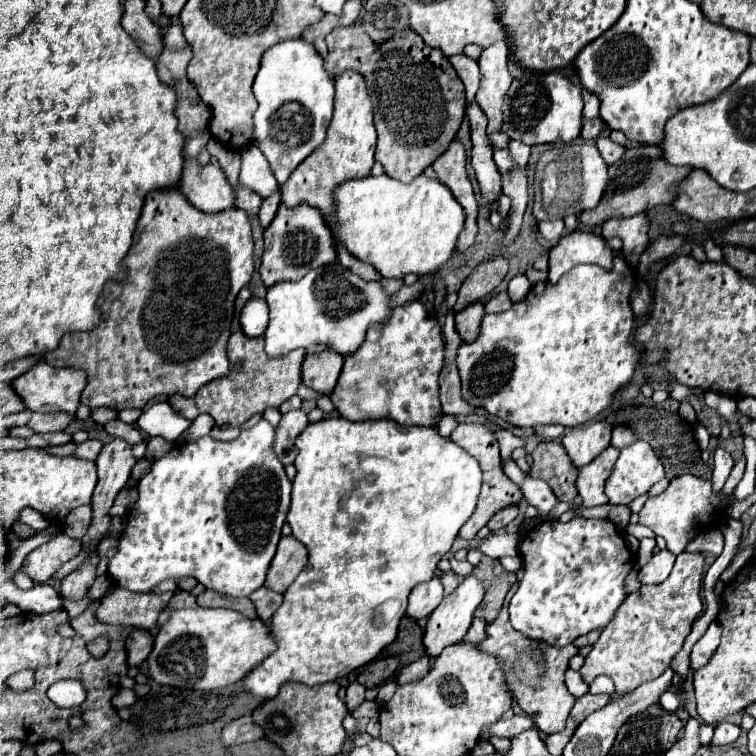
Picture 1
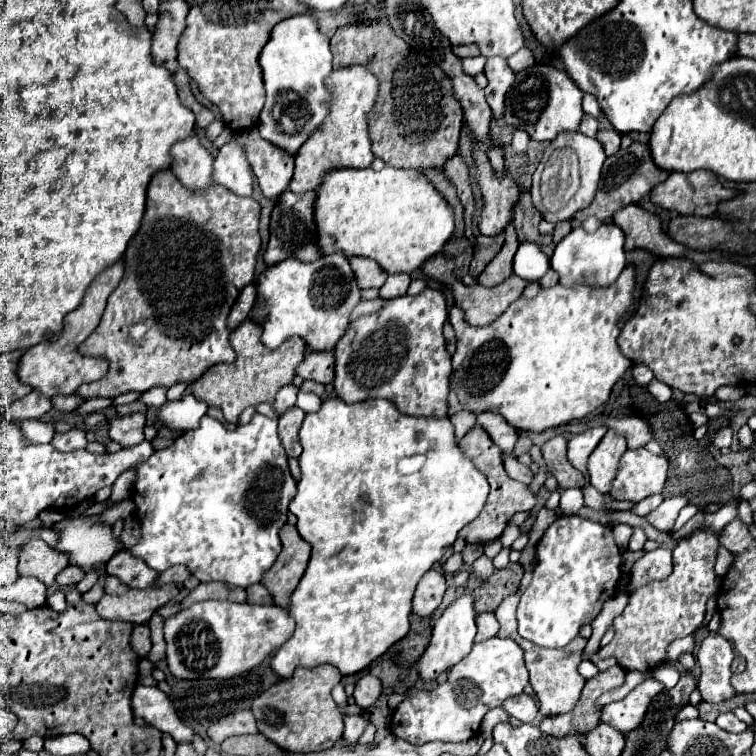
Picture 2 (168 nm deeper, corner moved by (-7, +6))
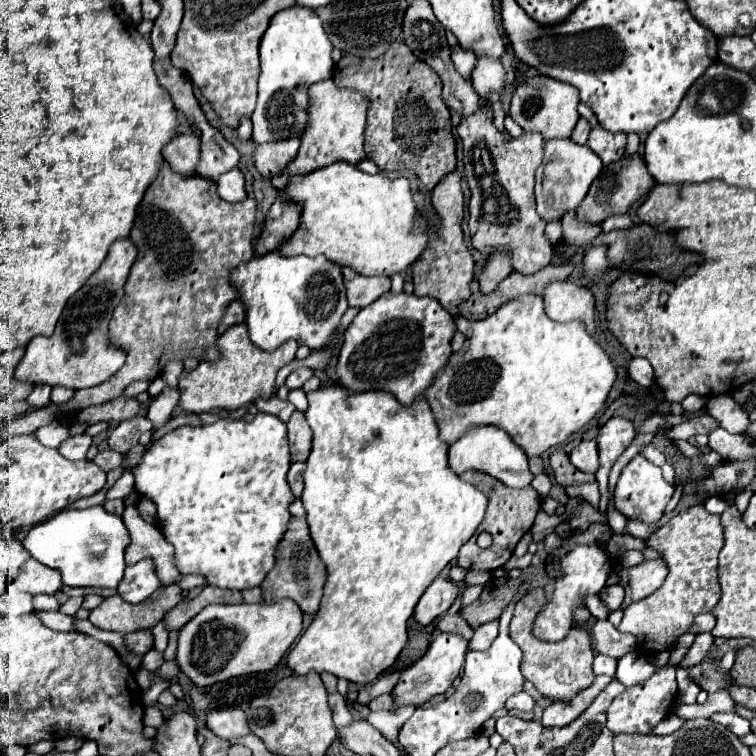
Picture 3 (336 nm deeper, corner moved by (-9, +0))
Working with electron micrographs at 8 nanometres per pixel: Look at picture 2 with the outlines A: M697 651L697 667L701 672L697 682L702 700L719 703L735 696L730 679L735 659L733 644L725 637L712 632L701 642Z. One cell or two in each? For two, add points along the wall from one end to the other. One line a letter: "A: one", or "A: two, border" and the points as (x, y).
A: one

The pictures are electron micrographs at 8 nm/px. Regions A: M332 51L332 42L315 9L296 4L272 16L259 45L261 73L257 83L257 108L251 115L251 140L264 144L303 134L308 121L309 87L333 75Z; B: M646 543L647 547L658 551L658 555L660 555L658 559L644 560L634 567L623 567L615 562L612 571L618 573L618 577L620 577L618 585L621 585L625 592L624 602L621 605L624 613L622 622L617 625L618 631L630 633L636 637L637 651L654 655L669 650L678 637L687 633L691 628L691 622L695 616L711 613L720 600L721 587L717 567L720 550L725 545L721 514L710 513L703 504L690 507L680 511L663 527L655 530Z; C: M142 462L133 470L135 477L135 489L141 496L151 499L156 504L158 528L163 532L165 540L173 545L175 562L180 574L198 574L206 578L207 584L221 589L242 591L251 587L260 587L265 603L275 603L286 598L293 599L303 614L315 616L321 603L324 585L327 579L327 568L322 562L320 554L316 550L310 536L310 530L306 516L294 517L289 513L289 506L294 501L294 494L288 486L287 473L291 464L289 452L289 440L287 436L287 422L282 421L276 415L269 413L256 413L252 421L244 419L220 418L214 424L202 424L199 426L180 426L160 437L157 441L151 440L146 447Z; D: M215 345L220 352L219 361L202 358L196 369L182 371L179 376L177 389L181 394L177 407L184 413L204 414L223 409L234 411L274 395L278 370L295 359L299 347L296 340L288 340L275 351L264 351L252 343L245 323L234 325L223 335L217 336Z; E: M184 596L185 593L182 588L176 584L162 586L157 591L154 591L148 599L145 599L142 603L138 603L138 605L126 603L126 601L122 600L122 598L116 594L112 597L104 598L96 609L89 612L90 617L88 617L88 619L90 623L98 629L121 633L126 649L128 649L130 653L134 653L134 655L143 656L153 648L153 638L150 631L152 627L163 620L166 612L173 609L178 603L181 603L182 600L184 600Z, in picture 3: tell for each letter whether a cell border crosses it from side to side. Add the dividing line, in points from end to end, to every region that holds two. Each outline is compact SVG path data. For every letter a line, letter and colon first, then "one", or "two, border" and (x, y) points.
A: one
B: two, border (658, 558), (667, 569), (663, 582), (656, 590), (644, 598), (634, 601), (623, 608)
C: two, border (291, 516), (275, 547), (274, 563), (261, 580), (259, 586)
D: one
E: two, border (150, 629), (142, 628), (123, 635)

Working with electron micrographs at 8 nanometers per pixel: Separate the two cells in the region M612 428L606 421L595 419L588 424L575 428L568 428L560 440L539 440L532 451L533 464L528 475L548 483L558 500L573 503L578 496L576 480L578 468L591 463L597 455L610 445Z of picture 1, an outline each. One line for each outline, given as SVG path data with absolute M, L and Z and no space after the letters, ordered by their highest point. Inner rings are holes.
M595 419L583 426L568 428L560 442L573 465L584 467L610 445L612 428L606 421Z
M539 440L534 449L531 454L533 467L528 471L528 475L548 483L560 502L573 503L578 496L576 487L578 468L571 462L560 440Z

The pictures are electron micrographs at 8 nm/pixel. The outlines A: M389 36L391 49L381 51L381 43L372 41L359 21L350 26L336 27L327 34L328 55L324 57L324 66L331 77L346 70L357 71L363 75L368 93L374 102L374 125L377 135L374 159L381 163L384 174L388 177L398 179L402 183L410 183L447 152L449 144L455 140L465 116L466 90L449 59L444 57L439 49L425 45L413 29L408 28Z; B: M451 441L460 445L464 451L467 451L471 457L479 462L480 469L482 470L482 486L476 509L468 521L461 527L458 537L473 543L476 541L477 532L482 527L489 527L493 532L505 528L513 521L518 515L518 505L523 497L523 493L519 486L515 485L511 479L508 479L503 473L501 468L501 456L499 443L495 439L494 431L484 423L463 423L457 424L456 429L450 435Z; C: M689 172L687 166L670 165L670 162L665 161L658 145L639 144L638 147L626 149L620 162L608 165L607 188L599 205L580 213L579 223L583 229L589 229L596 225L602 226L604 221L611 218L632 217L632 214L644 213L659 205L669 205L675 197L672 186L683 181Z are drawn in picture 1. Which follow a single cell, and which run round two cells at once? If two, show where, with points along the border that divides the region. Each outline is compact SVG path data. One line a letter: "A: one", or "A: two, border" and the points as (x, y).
A: one
B: two, border (516, 506), (509, 505), (499, 510), (486, 523), (487, 525)
C: one

